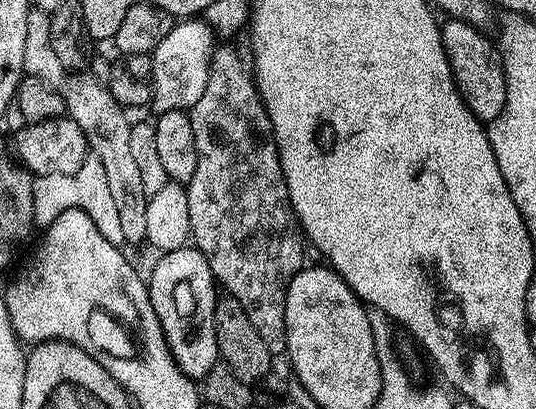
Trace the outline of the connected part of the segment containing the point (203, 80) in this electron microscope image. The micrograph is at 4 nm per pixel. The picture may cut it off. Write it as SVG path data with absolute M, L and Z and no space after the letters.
M181 19L174 24L171 31L167 31L163 43L155 47L151 54L153 59L153 99L151 109L154 114L175 111L176 109L190 110L195 103L199 103L199 95L207 87L209 61L213 57L215 48L215 34L213 28L203 19Z

